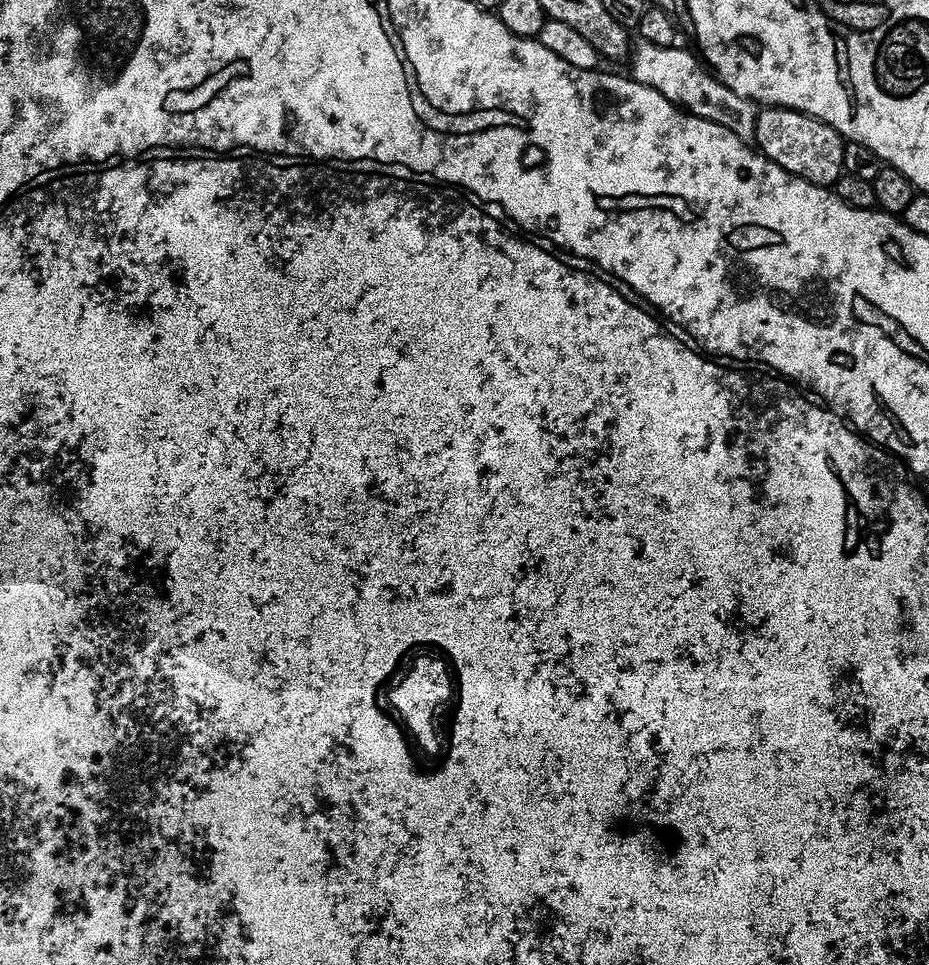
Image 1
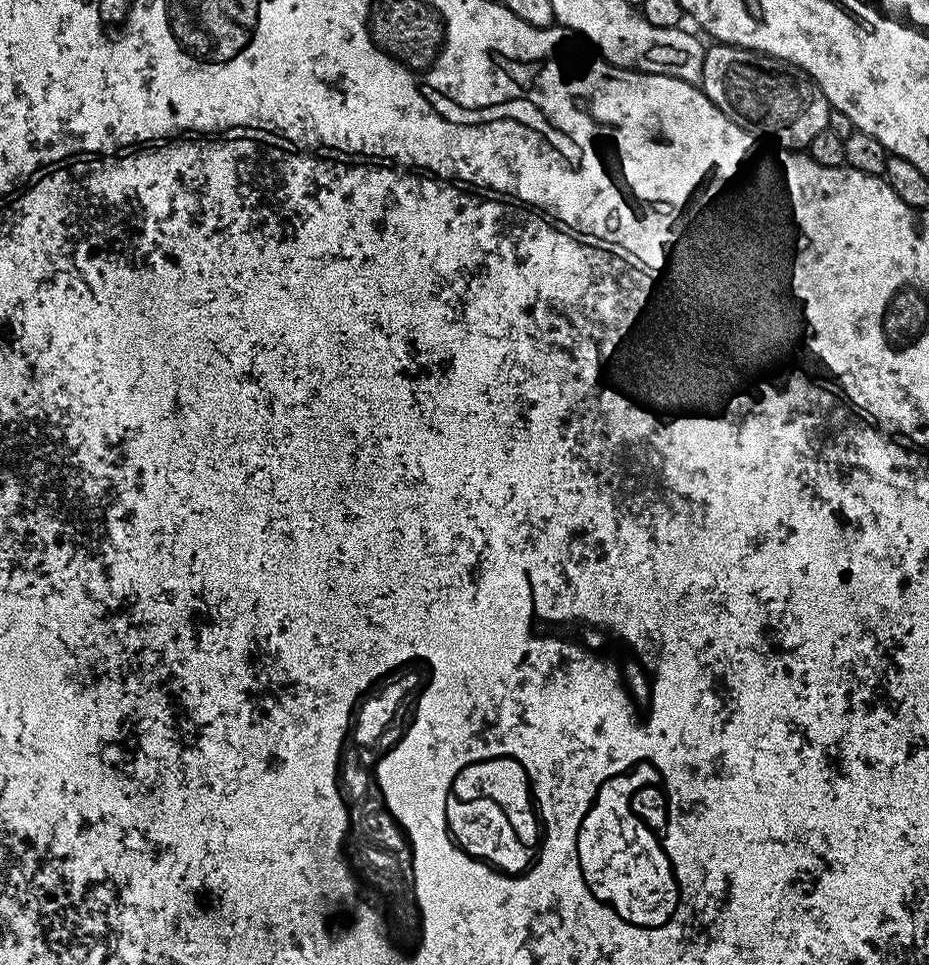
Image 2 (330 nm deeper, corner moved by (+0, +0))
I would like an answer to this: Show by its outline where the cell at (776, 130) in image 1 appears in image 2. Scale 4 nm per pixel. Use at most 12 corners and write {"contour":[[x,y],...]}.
{"contour":[[704,49],[699,87],[742,130],[807,149],[832,108],[798,66]]}

